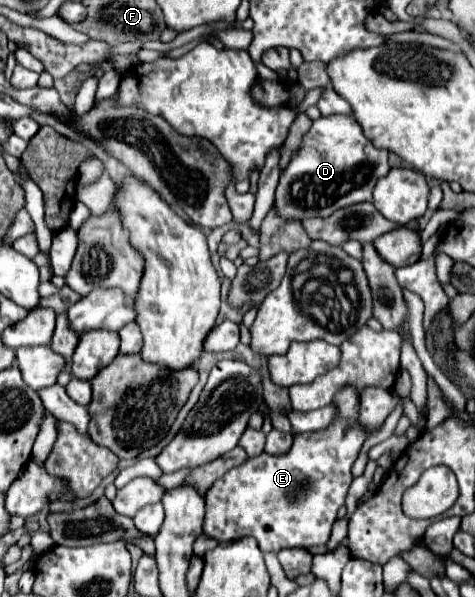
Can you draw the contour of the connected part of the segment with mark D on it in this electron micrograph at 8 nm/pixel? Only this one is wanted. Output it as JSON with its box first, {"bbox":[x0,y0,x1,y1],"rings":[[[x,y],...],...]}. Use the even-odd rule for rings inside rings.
{"bbox":[274,117,388,221],"rings":[[[320,117],[302,137],[302,145],[292,153],[288,167],[282,171],[274,209],[284,221],[330,217],[346,205],[370,201],[378,177],[384,177],[388,171],[388,151],[376,149],[354,117]]]}

